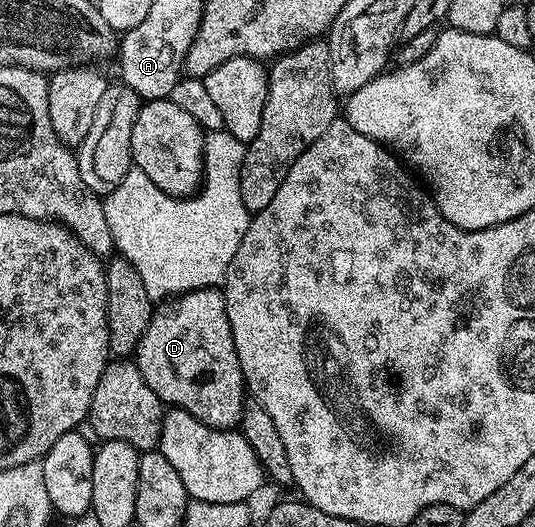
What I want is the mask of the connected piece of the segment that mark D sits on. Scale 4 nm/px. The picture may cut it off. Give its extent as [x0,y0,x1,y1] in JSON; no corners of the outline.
[134,288,246,431]

